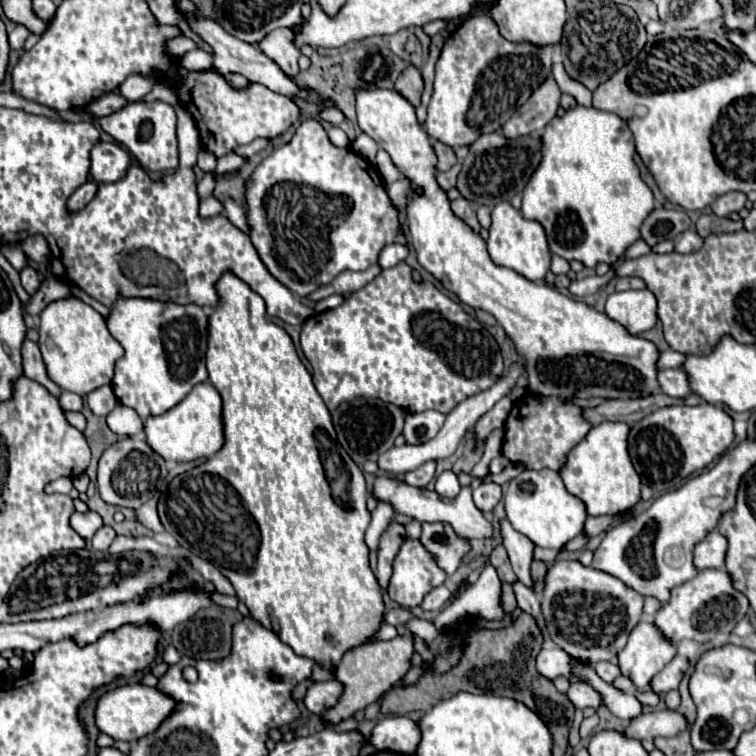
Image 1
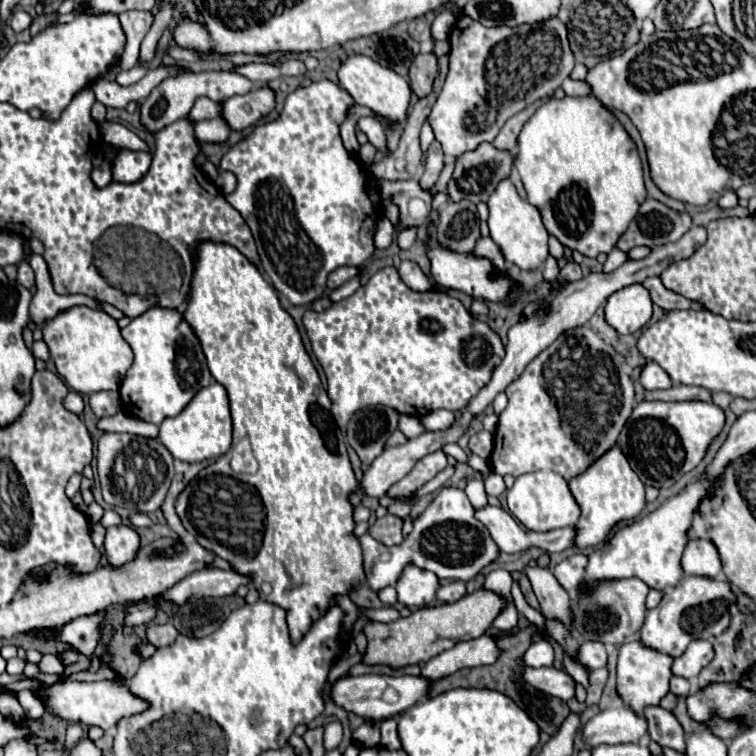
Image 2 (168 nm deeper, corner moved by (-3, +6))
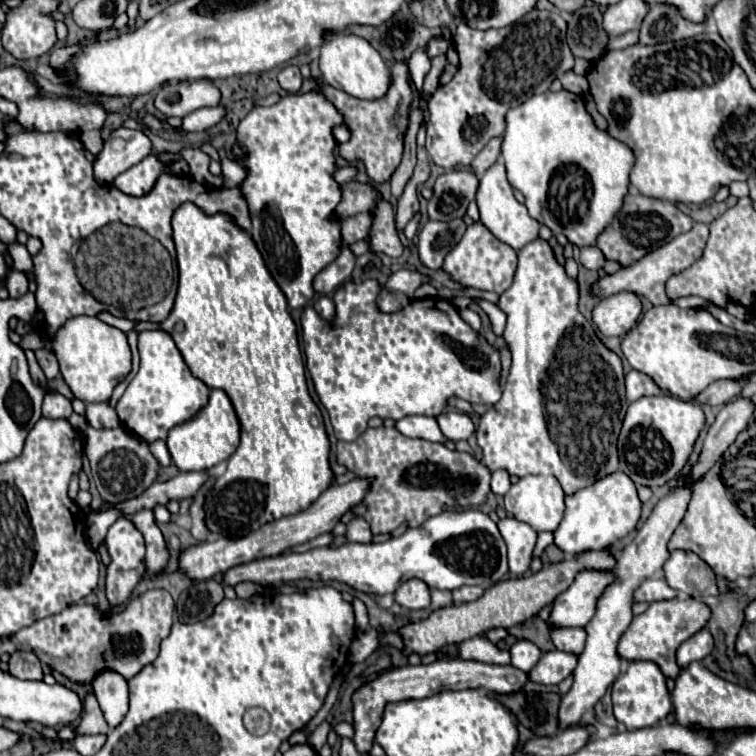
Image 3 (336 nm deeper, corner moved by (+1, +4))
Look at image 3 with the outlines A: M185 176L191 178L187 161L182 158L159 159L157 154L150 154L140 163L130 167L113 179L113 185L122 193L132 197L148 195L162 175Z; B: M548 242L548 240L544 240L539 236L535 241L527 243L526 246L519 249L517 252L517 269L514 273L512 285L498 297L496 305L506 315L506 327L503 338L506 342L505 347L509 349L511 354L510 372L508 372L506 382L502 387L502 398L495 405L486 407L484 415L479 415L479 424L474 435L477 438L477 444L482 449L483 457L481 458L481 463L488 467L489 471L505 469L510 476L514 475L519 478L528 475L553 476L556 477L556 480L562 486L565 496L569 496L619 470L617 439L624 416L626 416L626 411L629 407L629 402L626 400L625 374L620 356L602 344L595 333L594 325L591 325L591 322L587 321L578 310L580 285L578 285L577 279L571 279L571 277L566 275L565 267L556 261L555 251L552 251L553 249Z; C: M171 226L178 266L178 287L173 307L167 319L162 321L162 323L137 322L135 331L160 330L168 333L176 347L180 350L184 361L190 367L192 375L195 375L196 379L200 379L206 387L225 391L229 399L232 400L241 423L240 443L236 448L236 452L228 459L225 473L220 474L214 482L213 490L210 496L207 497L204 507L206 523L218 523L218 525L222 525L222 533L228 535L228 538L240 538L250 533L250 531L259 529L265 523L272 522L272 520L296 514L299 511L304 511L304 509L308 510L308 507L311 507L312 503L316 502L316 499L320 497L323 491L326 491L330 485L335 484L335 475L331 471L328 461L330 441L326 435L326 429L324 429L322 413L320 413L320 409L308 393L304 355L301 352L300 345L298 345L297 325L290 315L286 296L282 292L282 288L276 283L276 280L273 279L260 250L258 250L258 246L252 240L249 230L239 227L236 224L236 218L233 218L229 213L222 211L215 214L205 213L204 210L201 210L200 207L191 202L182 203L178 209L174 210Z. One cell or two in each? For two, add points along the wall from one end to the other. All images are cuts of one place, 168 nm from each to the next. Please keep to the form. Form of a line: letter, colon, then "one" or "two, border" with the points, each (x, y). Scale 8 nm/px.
A: one
B: one
C: one

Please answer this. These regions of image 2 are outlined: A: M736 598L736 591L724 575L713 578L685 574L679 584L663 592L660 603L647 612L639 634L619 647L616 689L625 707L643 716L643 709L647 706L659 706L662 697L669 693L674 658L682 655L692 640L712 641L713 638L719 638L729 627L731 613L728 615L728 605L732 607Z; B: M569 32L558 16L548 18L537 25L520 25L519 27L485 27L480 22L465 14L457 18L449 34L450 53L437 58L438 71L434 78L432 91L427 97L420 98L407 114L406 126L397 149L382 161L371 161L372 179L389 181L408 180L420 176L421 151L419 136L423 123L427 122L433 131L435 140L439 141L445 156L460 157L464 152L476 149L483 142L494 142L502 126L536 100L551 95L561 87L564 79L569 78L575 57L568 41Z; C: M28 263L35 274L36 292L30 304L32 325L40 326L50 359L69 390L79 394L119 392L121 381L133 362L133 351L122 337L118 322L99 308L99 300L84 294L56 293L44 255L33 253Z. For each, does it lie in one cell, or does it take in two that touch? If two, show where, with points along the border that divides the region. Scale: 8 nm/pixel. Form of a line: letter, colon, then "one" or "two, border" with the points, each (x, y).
A: two, border (637, 635), (639, 640), (647, 647), (666, 652), (673, 658)
B: two, border (449, 55), (444, 80), (427, 114), (427, 121)
C: two, border (99, 308), (75, 303), (48, 318), (41, 326)

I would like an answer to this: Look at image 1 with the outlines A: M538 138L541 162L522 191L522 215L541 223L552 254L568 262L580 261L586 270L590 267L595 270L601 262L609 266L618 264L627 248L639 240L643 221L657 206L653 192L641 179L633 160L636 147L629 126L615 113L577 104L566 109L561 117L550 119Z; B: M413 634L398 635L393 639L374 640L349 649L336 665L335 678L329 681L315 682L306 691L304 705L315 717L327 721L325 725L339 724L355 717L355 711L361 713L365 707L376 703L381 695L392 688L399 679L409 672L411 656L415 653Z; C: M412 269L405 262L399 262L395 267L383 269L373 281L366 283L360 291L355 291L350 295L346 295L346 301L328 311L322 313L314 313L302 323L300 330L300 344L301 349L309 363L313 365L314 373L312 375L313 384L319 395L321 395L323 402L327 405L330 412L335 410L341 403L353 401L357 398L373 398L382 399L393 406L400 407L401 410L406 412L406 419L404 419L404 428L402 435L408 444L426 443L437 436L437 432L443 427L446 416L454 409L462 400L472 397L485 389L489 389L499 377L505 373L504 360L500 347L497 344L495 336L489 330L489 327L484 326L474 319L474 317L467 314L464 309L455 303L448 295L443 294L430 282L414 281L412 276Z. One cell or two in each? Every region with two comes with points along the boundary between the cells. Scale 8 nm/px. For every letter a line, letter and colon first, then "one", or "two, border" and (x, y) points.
A: one
B: two, border (335, 677), (342, 684), (342, 693), (336, 704), (329, 708), (320, 718)
C: two, border (406, 414), (420, 413), (423, 410), (433, 409), (438, 410), (445, 416)

